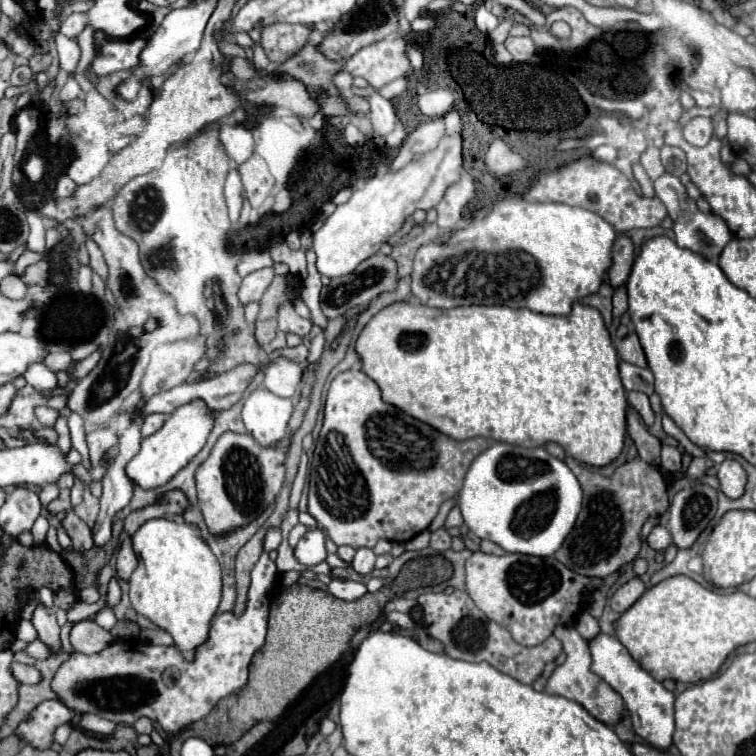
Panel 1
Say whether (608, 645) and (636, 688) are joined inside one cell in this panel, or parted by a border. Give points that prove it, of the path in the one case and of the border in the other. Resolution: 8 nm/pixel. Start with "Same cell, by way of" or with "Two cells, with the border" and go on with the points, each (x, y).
Same cell, by way of (618, 663), (638, 687)

